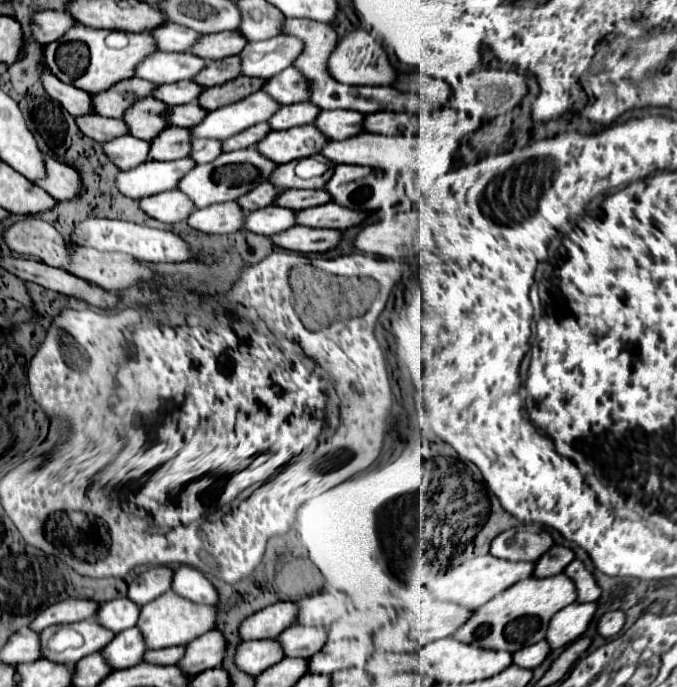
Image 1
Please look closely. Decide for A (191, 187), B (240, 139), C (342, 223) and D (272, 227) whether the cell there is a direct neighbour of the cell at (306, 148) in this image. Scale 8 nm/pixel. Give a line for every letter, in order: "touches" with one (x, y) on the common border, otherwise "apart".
A: touches (265, 156)
B: touches (262, 139)
C: apart
D: apart

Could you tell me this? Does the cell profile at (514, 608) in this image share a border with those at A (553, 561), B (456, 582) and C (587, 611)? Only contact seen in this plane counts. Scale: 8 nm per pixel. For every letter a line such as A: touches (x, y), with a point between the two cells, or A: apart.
A: touches (547, 577)
B: touches (502, 591)
C: touches (556, 614)

